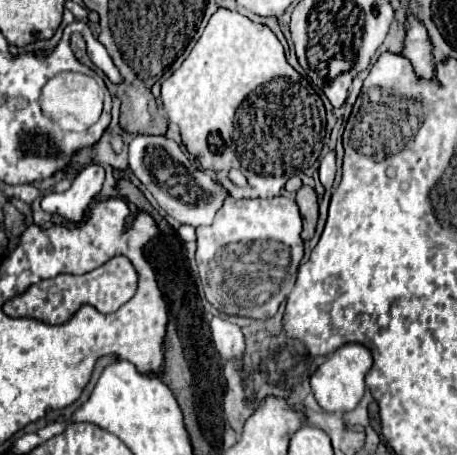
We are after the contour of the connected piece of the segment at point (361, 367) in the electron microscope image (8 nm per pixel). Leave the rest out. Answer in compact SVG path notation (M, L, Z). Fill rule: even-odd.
M345 344L345 346L341 346L337 352L333 352L315 370L315 374L311 374L311 390L313 390L313 396L315 396L317 404L329 414L351 412L359 404L359 400L363 398L365 374L369 372L371 366L373 366L371 352L363 344Z

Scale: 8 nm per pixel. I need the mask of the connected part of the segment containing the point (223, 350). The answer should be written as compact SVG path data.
M215 316L209 322L209 328L211 328L211 338L215 344L215 350L221 354L221 358L241 360L245 356L245 340L243 340L243 332L237 324L231 324L231 322Z

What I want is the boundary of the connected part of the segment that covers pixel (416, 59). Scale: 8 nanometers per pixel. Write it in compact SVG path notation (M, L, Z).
M409 12L405 24L407 30L401 56L405 56L411 62L415 76L423 80L435 80L435 56L425 24L415 16L415 12Z

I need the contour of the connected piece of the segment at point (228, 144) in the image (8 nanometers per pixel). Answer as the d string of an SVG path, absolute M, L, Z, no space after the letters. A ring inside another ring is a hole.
M219 8L207 28L203 30L201 38L197 40L197 44L193 46L191 54L187 56L187 60L161 84L161 102L163 102L163 108L167 112L167 118L169 122L175 122L181 130L181 138L183 138L183 146L187 148L189 154L193 154L203 170L213 170L217 174L217 180L229 190L229 194L233 198L271 198L271 196L277 196L281 192L281 188L285 186L285 182L297 174L297 172L303 172L311 166L311 162L315 162L321 154L321 148L323 148L323 128L325 128L325 108L323 108L323 102L319 98L319 106L317 106L317 94L315 90L311 88L311 84L285 60L285 52L283 52L283 46L281 42L277 40L277 36L265 26L265 24L257 24L257 22L251 22L247 16L239 14L239 12L233 12L233 10L225 10L225 8ZM231 168L239 168L243 172L243 176L247 178L247 188L237 188L235 184L231 184L231 180L227 178L227 172Z

